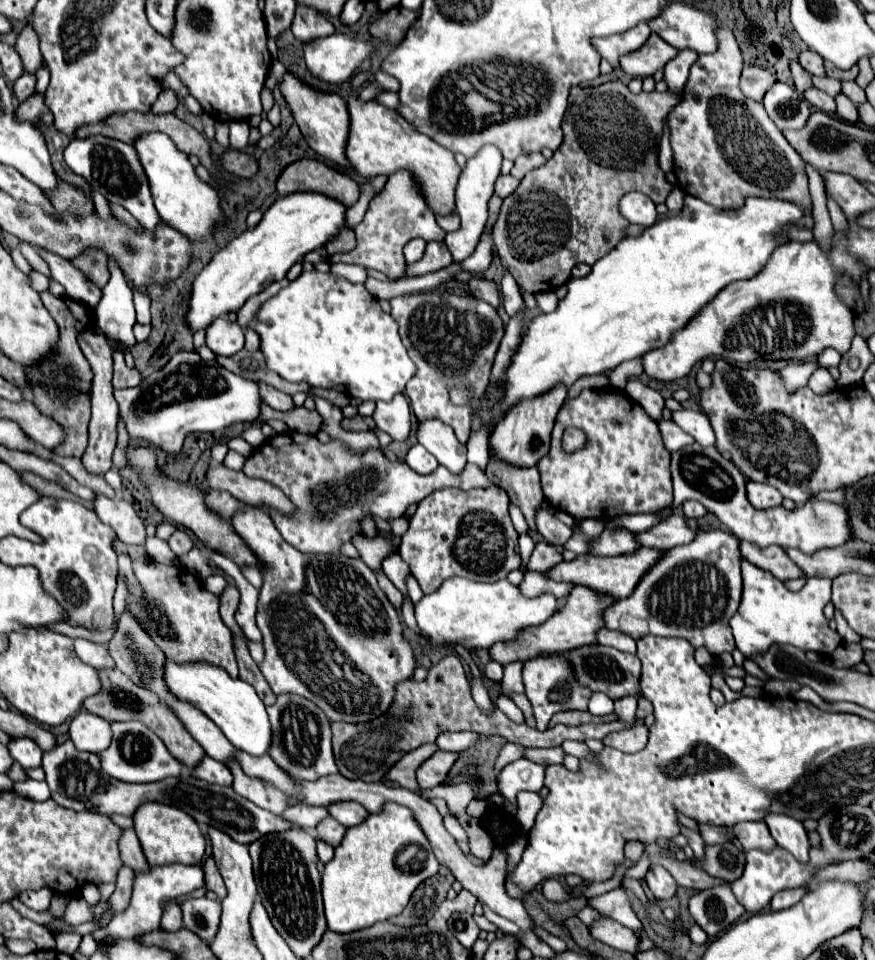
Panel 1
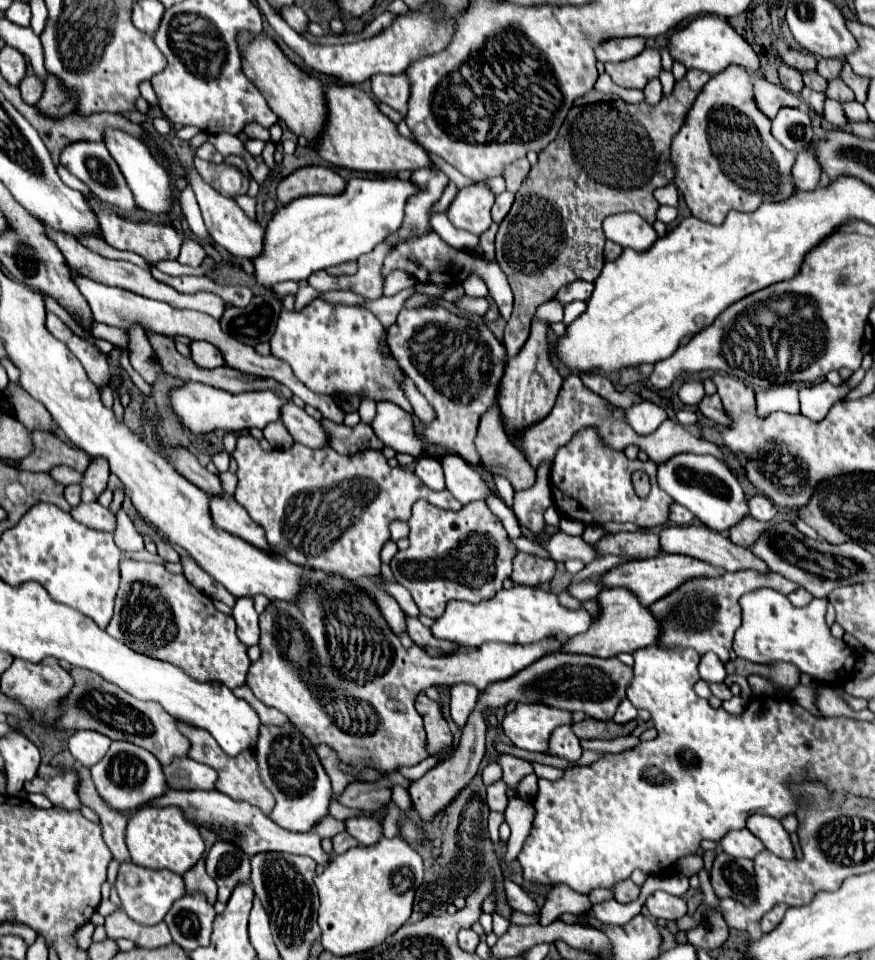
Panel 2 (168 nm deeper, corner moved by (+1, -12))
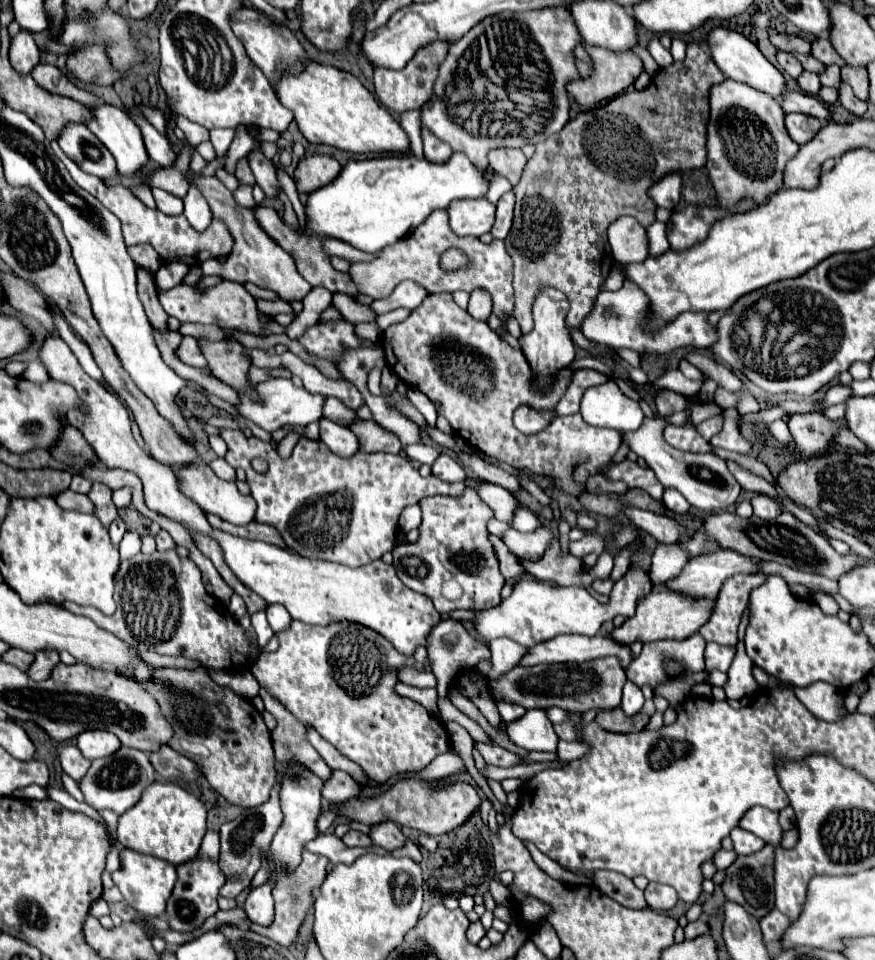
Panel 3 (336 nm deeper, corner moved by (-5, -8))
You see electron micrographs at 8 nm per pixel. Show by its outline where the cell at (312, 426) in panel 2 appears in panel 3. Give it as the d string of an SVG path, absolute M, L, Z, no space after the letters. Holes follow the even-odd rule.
M320 420L320 440L338 456L350 458L358 452L360 444L350 428L342 428L330 420Z

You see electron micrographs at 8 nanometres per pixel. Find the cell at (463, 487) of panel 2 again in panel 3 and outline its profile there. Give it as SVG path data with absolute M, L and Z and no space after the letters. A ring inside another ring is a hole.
M482 482L482 488L478 488L478 496L492 508L494 518L506 524L512 522L514 512L520 508L520 502L512 492L508 492L502 486L494 486L490 482Z

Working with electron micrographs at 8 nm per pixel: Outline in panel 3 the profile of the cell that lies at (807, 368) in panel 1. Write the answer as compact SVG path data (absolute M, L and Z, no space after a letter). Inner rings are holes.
M722 413L705 420L696 426L698 433L709 442L711 438L719 433L722 429L723 425L723 416Z

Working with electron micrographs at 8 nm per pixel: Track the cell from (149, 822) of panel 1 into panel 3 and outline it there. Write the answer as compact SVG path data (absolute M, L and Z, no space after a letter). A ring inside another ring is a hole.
M156 780L144 790L138 804L134 804L118 818L116 838L126 848L162 858L178 866L184 864L186 860L192 860L198 854L204 834L206 834L206 806L202 804L202 800L198 800L192 792L178 786L176 782Z

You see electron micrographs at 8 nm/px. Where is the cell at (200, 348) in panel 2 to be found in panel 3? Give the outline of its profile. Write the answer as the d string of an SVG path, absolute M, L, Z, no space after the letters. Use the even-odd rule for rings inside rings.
M192 336L182 338L180 346L176 348L176 356L178 356L178 360L182 360L188 366L198 366L198 368L206 366L202 352L198 352L198 342Z

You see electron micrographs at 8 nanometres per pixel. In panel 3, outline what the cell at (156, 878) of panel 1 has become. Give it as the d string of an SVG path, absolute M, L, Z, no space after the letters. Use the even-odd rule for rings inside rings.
M122 848L120 850L120 868L116 870L116 886L122 892L124 900L128 906L132 906L134 910L146 914L146 916L160 916L164 914L166 908L166 900L170 898L170 892L174 888L174 866L166 860L148 856L148 854L140 854L136 850L130 848Z

